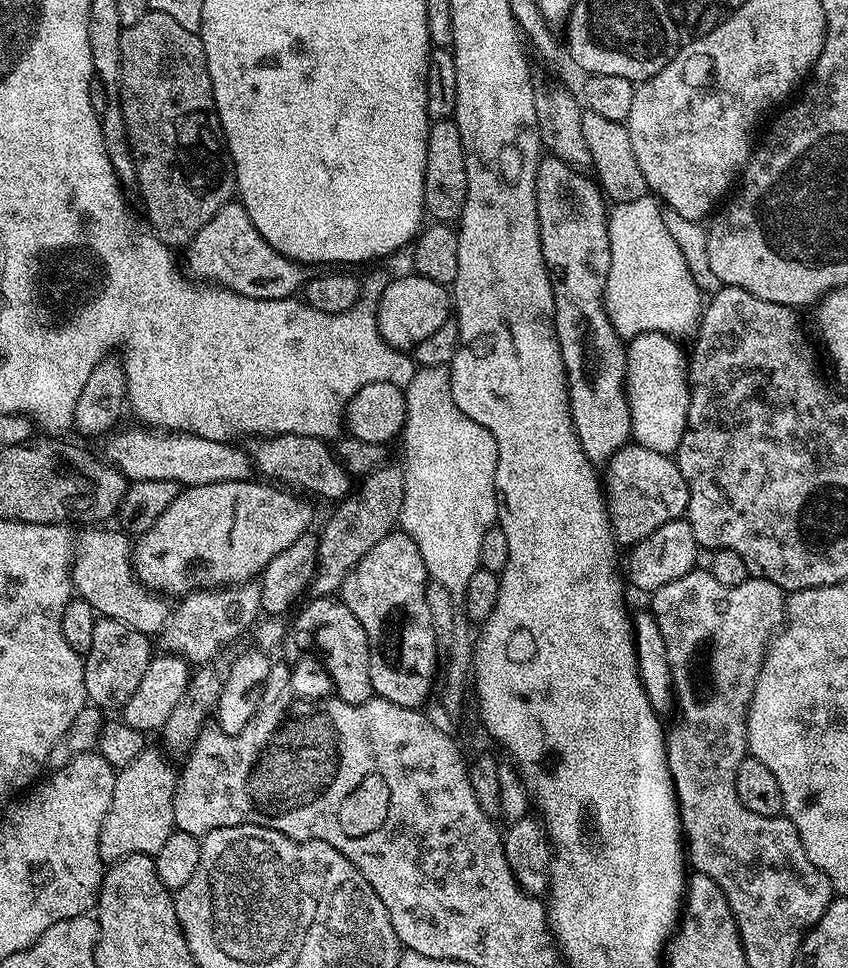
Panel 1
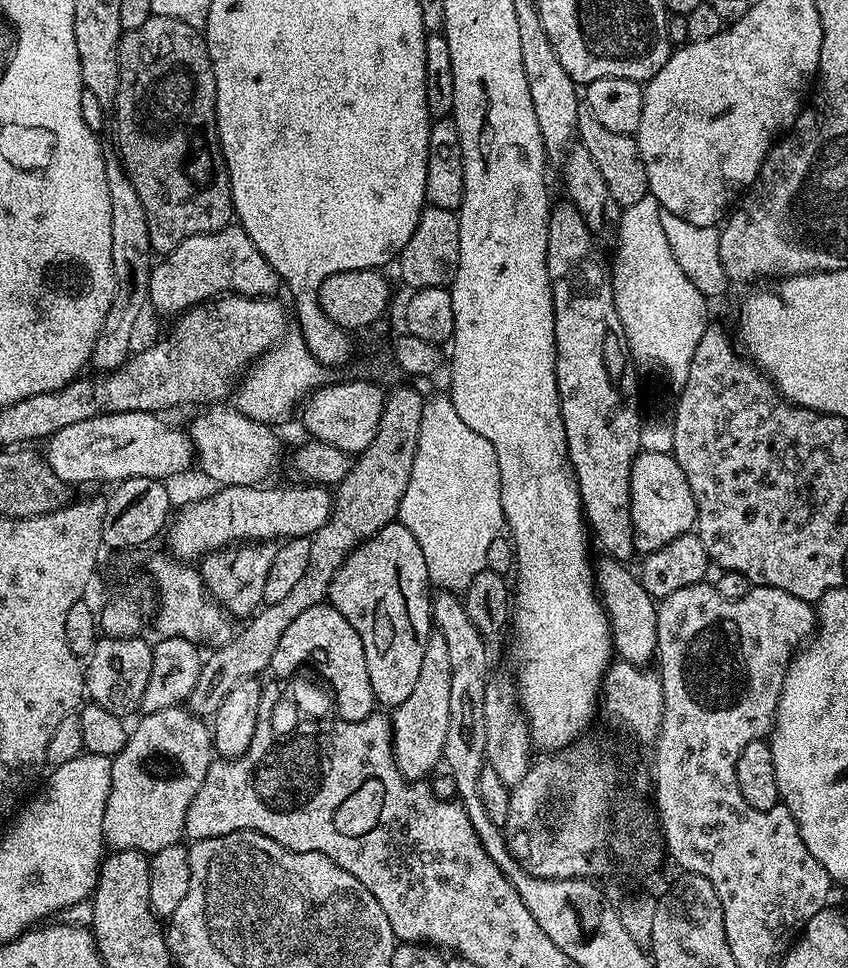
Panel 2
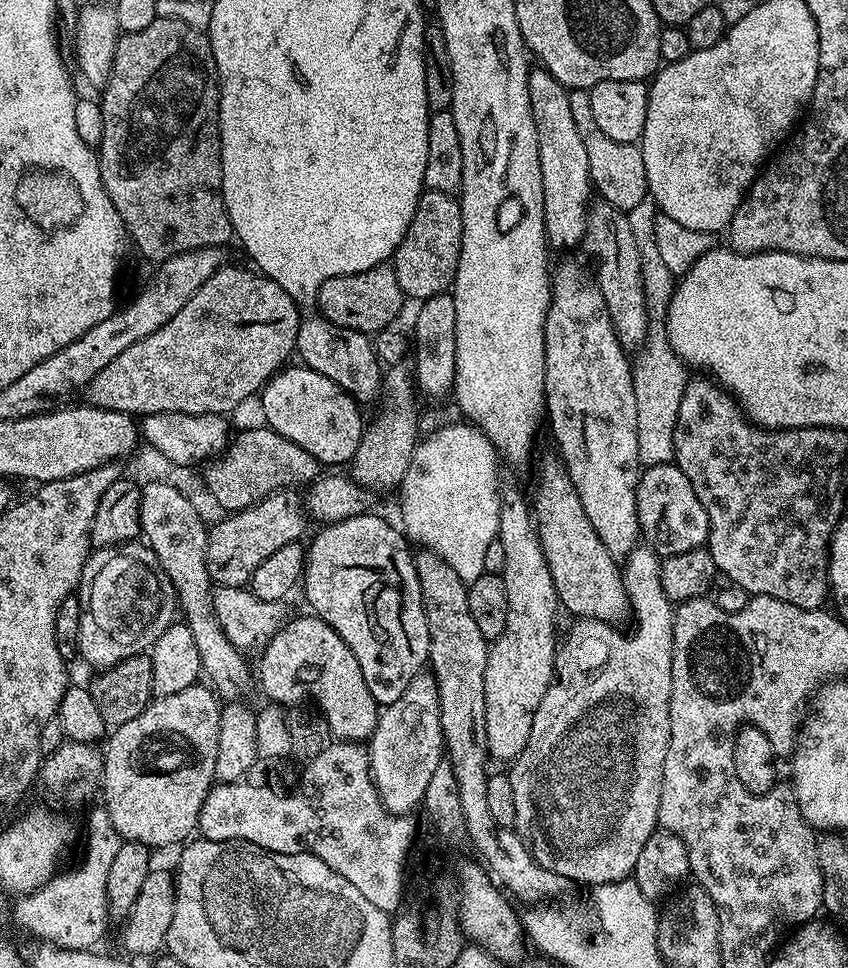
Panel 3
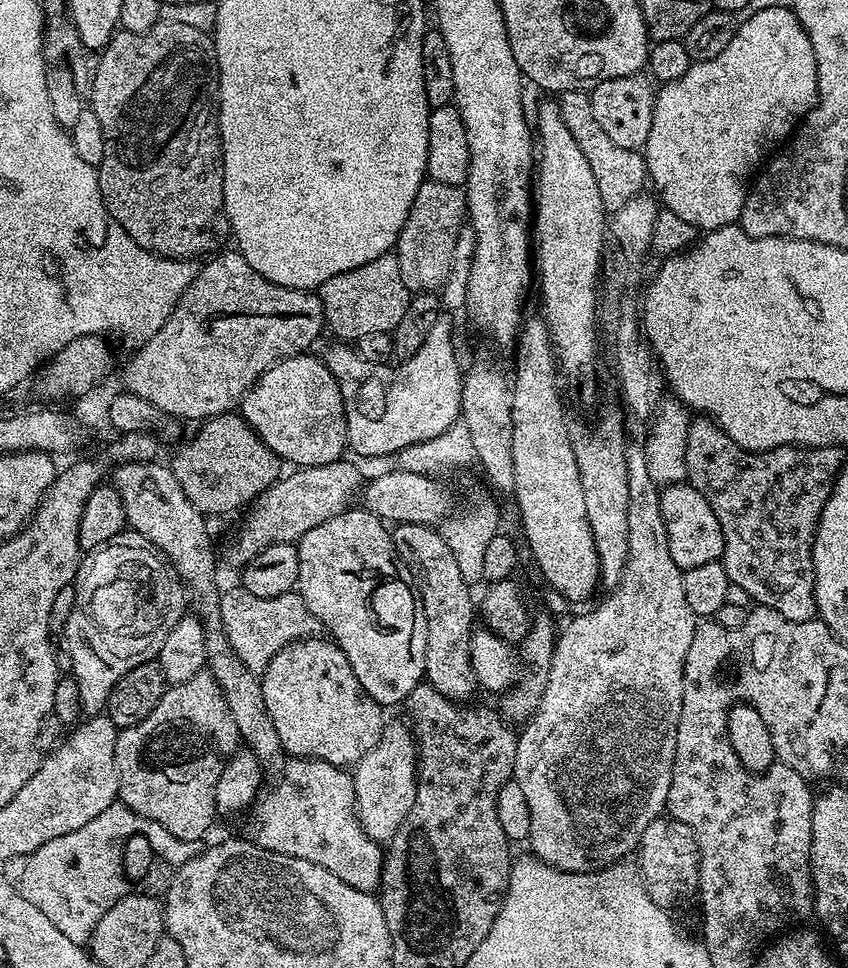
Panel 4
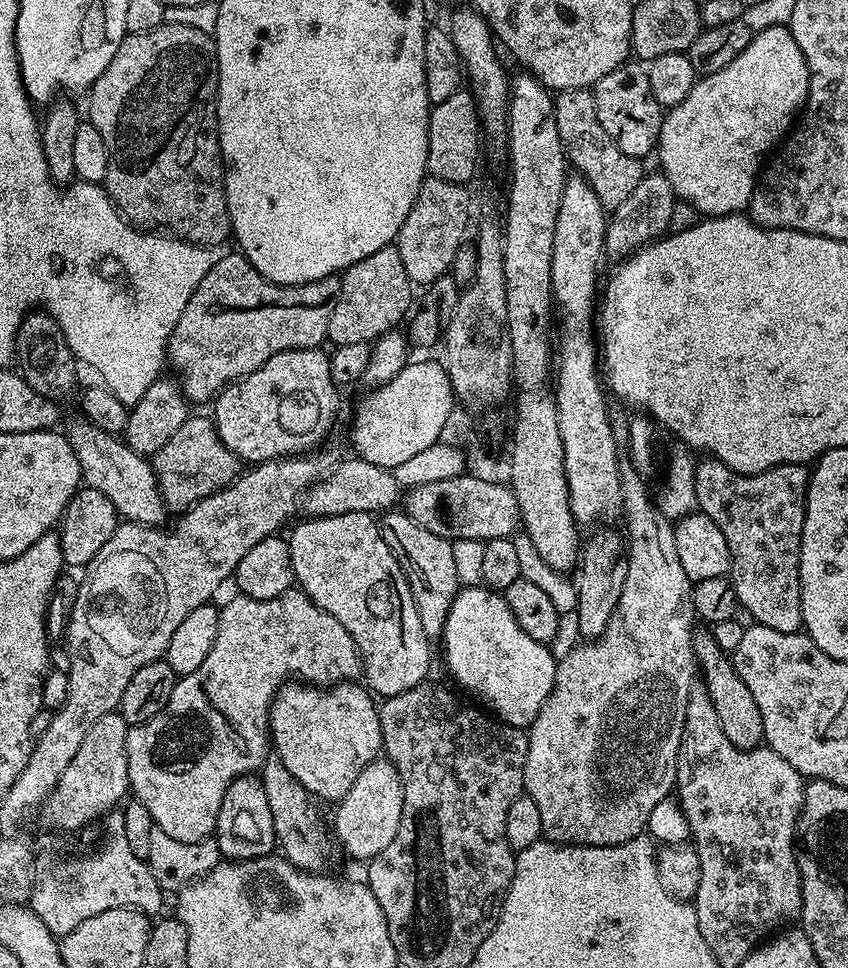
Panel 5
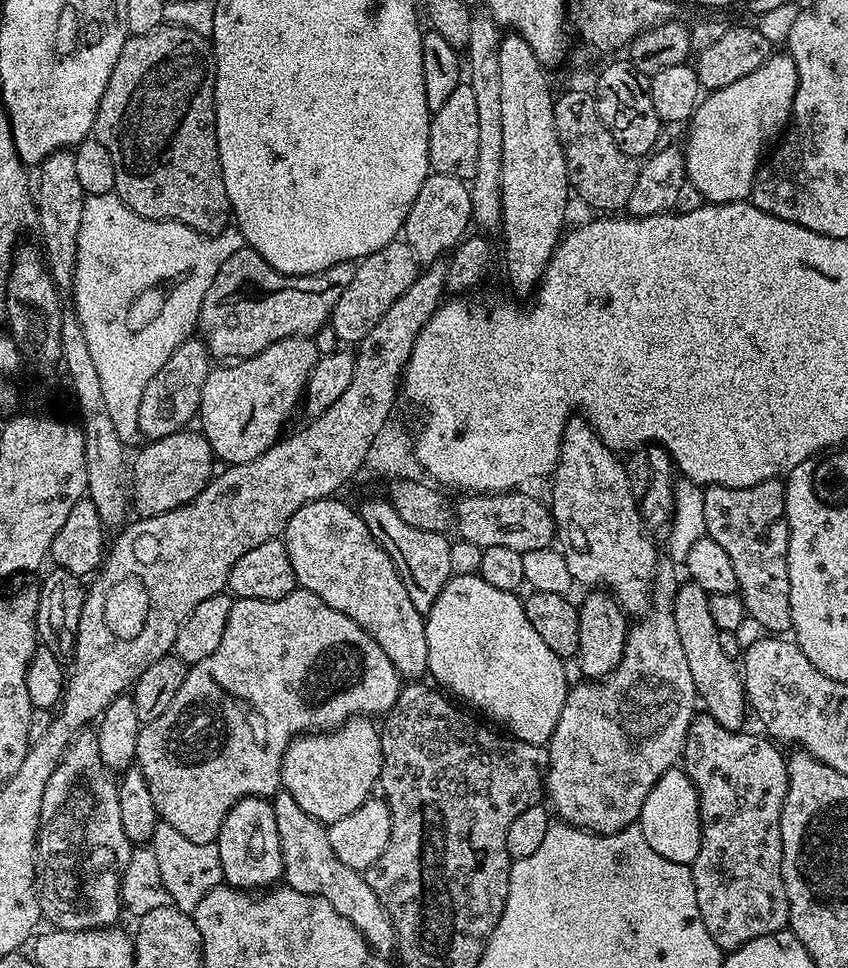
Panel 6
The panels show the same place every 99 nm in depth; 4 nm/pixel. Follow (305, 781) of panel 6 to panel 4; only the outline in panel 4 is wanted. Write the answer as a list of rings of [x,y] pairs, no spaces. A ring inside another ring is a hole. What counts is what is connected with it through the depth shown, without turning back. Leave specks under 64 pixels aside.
[[[320,639],[295,640],[270,658],[259,677],[262,702],[266,702],[266,714],[270,714],[270,722],[274,722],[274,730],[278,730],[278,738],[289,757],[355,766],[379,742],[386,723],[385,709],[362,690],[362,682],[358,682],[344,651],[331,639]]]

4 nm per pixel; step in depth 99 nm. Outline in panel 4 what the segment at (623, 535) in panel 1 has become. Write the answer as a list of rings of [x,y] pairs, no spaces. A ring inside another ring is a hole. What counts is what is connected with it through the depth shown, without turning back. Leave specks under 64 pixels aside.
[[[670,484],[661,491],[662,522],[666,524],[666,538],[670,546],[670,558],[681,570],[694,566],[706,566],[706,562],[720,560],[724,555],[724,535],[710,502],[698,494],[691,484]]]

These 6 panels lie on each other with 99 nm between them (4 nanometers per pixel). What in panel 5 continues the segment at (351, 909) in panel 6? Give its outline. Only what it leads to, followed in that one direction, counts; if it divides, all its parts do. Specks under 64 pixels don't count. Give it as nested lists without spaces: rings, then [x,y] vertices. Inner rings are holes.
[[[275,758],[265,760],[263,768],[258,773],[258,779],[266,790],[266,799],[270,805],[270,818],[274,818],[276,842],[284,859],[290,861],[295,868],[301,868],[302,871],[309,874],[323,873],[324,867],[328,864],[328,836],[330,840],[330,832],[329,829],[328,832],[324,829],[324,822],[316,810],[317,801],[309,796],[308,791],[298,782],[298,778],[294,778],[294,774],[290,774],[290,770],[286,770],[286,766],[282,766],[282,762]]]

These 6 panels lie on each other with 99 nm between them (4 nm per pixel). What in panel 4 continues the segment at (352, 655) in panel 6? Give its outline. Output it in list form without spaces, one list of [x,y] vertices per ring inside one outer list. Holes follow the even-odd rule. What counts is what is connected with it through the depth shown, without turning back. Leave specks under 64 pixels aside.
[[[236,586],[228,593],[224,592],[220,602],[222,622],[230,646],[241,662],[257,674],[263,673],[264,667],[270,658],[274,658],[274,654],[278,654],[278,650],[295,640],[315,637],[321,631],[320,623],[314,614],[310,614],[306,602],[296,590],[278,594],[278,598],[258,598],[244,587]],[[207,670],[184,684],[165,688],[162,698],[146,718],[116,734],[116,765],[120,771],[119,799],[139,816],[154,819],[174,837],[184,840],[204,838],[212,819],[217,819],[214,790],[224,769],[224,761],[237,751],[240,731],[230,714],[218,682]]]

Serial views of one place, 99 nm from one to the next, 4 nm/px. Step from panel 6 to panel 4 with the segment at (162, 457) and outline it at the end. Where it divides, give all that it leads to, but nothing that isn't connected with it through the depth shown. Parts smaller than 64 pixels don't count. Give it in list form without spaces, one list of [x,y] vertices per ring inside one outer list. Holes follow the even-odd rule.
[[[235,411],[223,412],[211,420],[203,421],[196,432],[196,440],[181,443],[176,457],[170,460],[178,486],[190,498],[190,502],[203,514],[224,516],[227,512],[247,509],[271,484],[282,475],[280,457],[262,442],[254,429],[245,423],[244,417]]]

